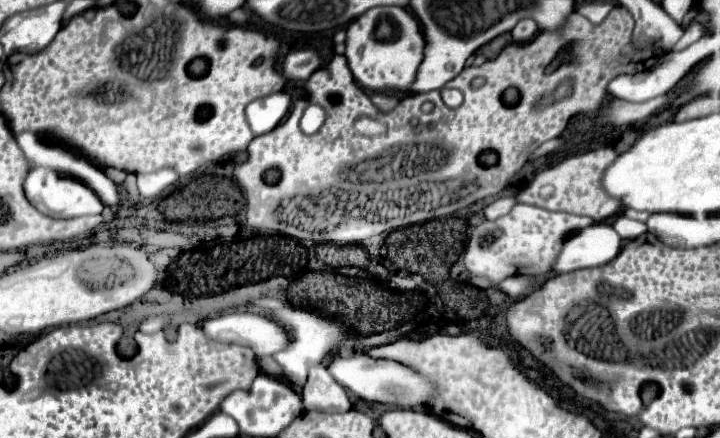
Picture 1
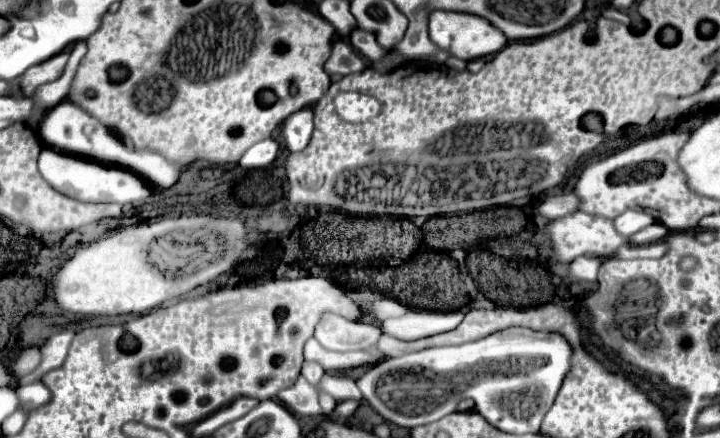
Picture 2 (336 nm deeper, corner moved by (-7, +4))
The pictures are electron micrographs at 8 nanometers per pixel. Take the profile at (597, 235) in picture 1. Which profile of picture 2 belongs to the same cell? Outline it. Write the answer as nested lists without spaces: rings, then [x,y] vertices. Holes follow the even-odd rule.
[[[625,211],[623,215],[619,215],[613,223],[615,223],[615,229],[619,231],[619,235],[623,237],[631,237],[635,235],[637,231],[641,231],[643,227],[651,225],[655,219],[645,213],[645,211]]]

